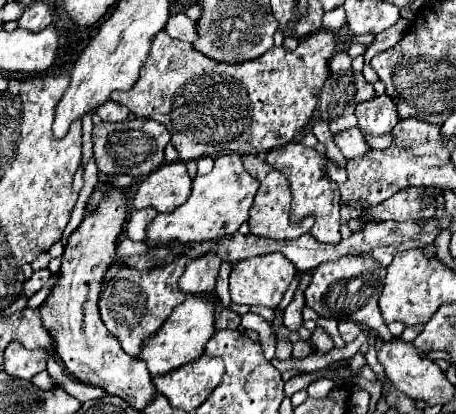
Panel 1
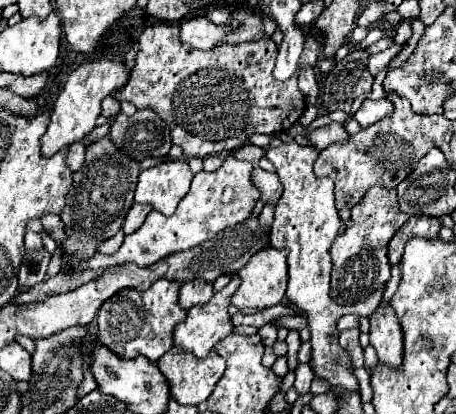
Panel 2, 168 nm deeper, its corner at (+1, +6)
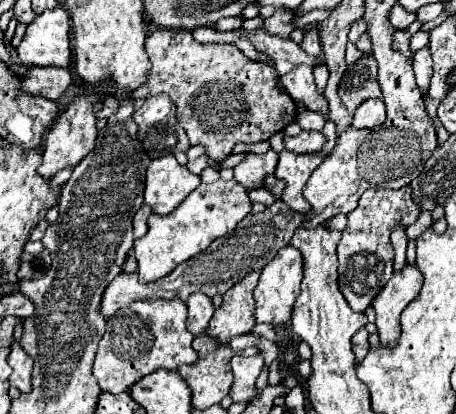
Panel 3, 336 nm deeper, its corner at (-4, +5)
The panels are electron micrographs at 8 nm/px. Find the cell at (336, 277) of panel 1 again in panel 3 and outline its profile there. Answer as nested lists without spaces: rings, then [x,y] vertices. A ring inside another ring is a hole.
[[[410,186],[400,190],[370,188],[362,194],[358,208],[348,212],[348,224],[338,244],[340,260],[340,290],[354,312],[364,312],[372,298],[382,290],[384,282],[394,274],[394,248],[390,244],[390,232],[396,224],[410,226],[420,214],[420,206],[410,196]]]

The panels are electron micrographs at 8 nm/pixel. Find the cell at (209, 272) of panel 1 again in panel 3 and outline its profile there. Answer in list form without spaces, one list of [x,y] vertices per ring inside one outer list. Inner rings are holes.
[[[192,294],[188,300],[188,330],[198,336],[208,328],[208,322],[214,314],[212,300],[208,300],[204,294]]]

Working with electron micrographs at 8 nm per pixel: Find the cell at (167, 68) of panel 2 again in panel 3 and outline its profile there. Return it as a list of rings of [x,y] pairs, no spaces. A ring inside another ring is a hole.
[[[160,28],[146,38],[146,54],[152,62],[150,80],[134,92],[134,98],[150,98],[162,92],[168,94],[176,104],[176,118],[186,130],[190,144],[204,146],[208,150],[208,156],[216,162],[232,156],[236,144],[254,144],[268,140],[272,134],[282,132],[290,122],[296,120],[294,100],[276,88],[276,68],[262,62],[252,62],[232,44],[200,44],[194,42],[190,32],[172,32]]]

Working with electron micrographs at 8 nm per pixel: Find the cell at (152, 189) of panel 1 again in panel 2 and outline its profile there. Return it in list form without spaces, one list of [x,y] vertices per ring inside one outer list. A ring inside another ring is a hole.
[[[185,159],[163,161],[139,173],[135,203],[149,203],[163,215],[173,215],[191,185],[191,169]]]

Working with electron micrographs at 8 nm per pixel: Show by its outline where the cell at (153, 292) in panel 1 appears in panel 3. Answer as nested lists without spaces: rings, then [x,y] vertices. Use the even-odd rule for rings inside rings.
[[[178,298],[172,302],[132,302],[108,318],[106,334],[94,360],[94,376],[104,392],[128,392],[138,380],[160,368],[178,370],[182,364],[194,364],[198,356],[190,346],[192,338],[186,330],[186,304]]]

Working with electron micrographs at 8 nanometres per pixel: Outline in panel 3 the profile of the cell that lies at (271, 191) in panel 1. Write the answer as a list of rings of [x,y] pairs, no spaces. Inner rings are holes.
[[[272,150],[266,154],[248,154],[234,168],[234,180],[246,188],[260,188],[264,176],[274,174],[276,164],[278,164],[278,154]]]

